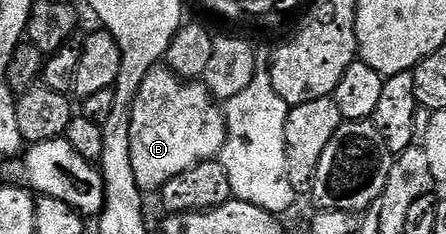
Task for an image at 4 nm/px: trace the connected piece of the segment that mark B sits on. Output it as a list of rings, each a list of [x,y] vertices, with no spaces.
[[[156,68],[149,72],[149,76],[145,76],[135,97],[135,103],[131,105],[133,173],[136,174],[137,184],[143,191],[162,191],[163,185],[173,180],[173,176],[181,176],[181,172],[189,172],[189,168],[202,162],[218,159],[226,139],[227,117],[223,114],[223,106],[202,81],[184,81],[166,68]]]

